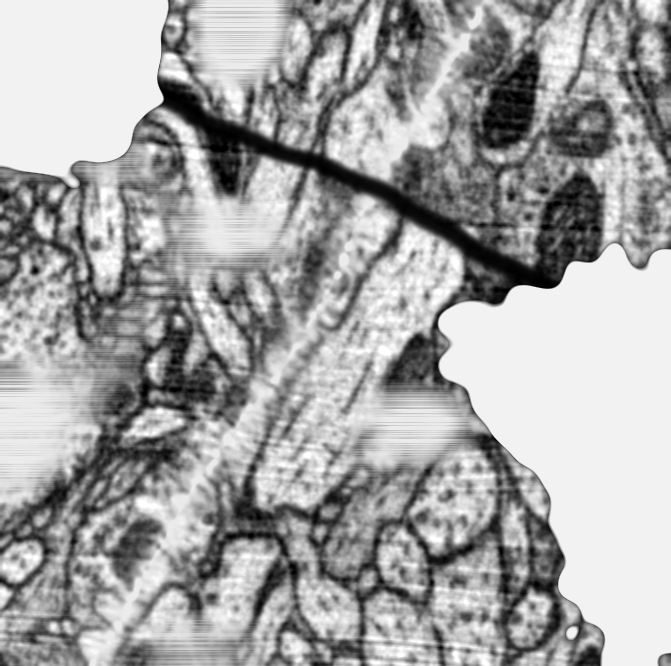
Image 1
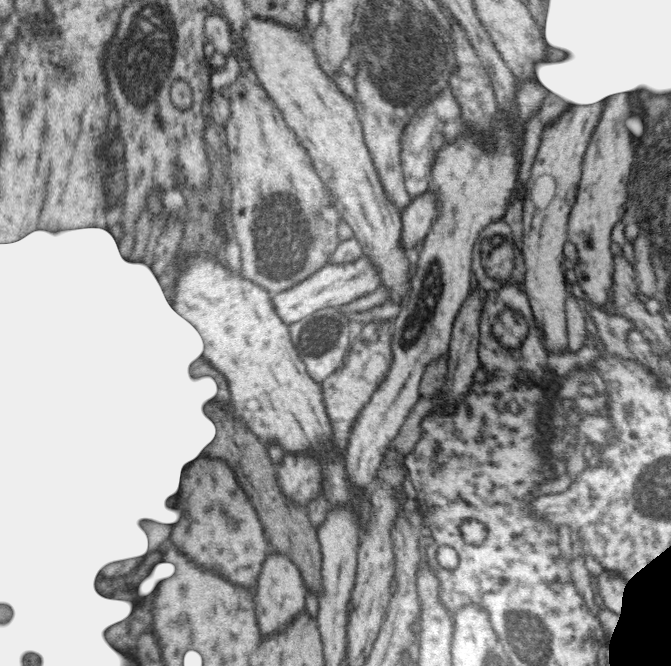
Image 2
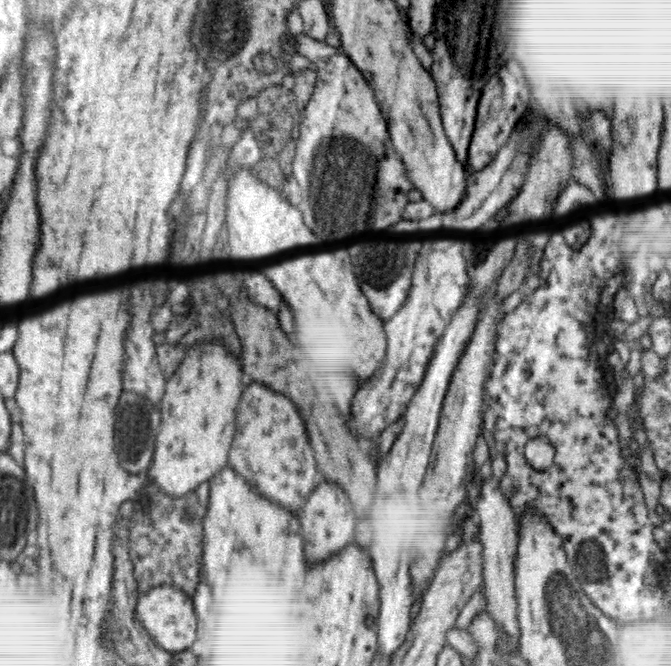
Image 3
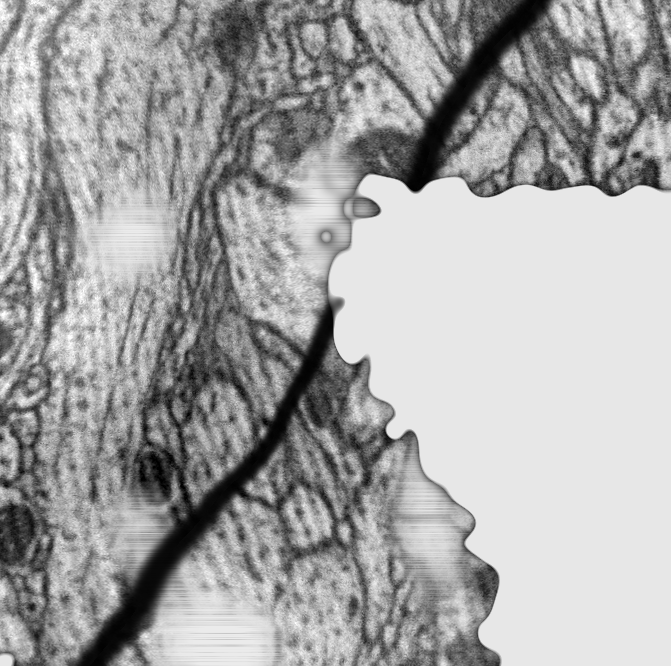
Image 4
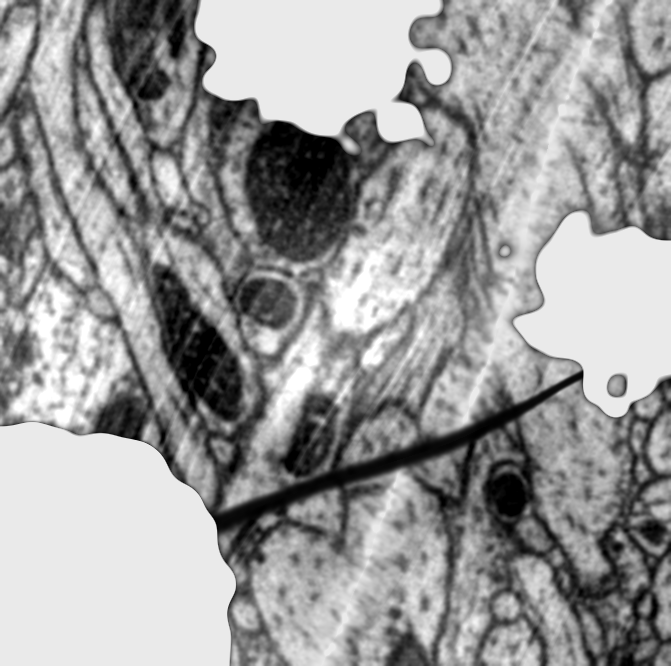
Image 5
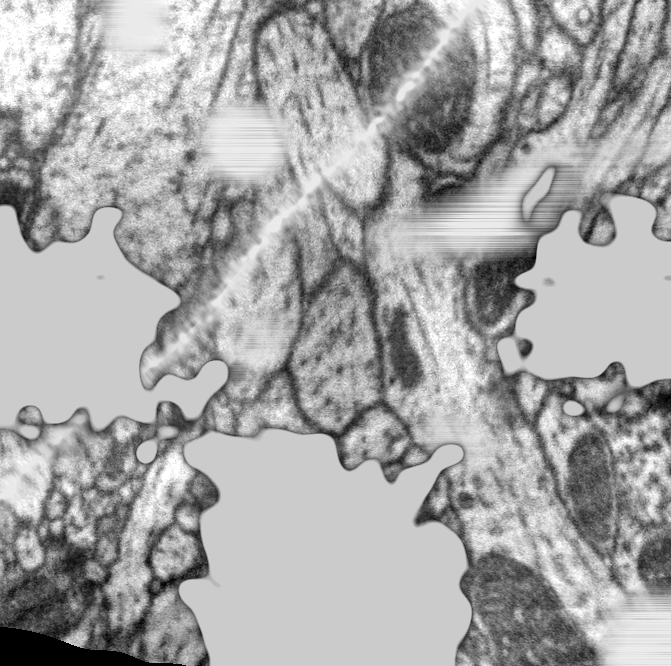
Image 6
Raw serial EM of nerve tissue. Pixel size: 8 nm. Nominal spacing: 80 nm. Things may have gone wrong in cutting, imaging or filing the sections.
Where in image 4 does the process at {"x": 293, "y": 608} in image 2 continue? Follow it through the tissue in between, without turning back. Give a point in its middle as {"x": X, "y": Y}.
{"x": 308, "y": 518}

